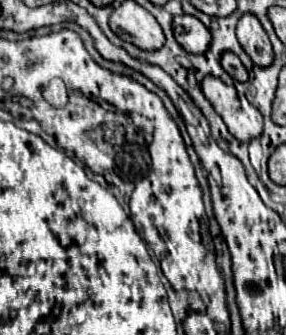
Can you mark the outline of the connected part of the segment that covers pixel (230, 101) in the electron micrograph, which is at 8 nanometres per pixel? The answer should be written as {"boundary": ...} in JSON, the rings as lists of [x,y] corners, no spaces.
{"boundary":[[[205,76],[201,82],[201,90],[205,98],[213,104],[215,112],[223,118],[229,132],[241,140],[249,142],[263,132],[263,118],[257,108],[249,106],[249,114],[241,108],[235,86],[227,86],[215,76]]]}

